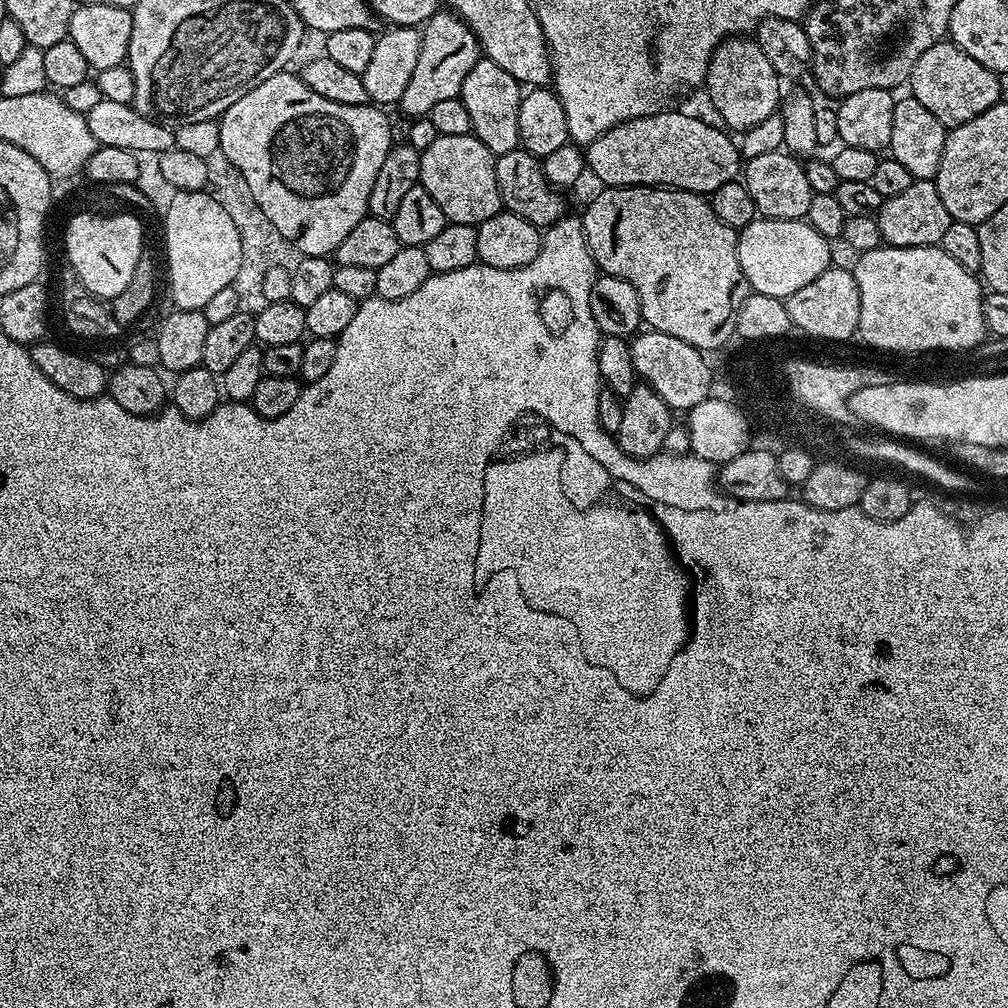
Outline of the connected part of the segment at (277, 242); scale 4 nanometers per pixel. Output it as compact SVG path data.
M221 150L214 151L206 156L205 160L210 194L219 202L226 214L230 215L230 220L237 227L239 238L242 240L242 262L239 263L233 287L238 290L241 309L253 314L258 313L267 303L265 295L262 294L262 283L267 271L275 266L291 270L297 264L300 255L289 240L278 233L270 218L267 218L258 206L246 178L242 176L236 164L230 162Z

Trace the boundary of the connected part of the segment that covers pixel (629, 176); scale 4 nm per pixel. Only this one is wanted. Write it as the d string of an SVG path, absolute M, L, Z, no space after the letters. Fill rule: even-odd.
M665 110L649 116L639 116L622 122L603 132L593 144L586 148L586 168L601 180L601 185L610 188L642 188L645 186L663 186L680 188L684 192L710 194L726 182L737 179L742 172L742 157L737 141L731 140L723 127L715 128L696 116L687 116L684 112Z

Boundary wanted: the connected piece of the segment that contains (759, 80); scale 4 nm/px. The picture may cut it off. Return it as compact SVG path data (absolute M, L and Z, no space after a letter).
M733 34L714 50L712 61L708 67L706 89L712 104L716 108L724 108L720 112L723 127L728 130L740 128L747 130L758 126L770 118L773 110L782 104L780 96L781 76L770 66L766 54L762 54L762 46L758 46L755 39L744 34Z

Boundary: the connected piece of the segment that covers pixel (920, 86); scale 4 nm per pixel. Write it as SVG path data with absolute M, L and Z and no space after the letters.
M941 42L930 46L918 62L914 62L912 79L910 81L910 95L918 98L938 122L945 126L965 124L970 118L990 110L990 106L1001 103L1000 96L1001 77L997 73L986 70L982 62L970 58L966 50L962 50L957 44Z

